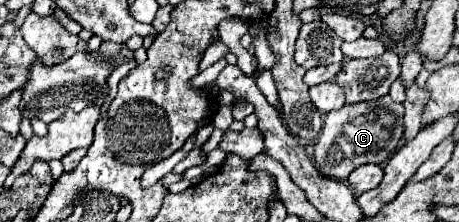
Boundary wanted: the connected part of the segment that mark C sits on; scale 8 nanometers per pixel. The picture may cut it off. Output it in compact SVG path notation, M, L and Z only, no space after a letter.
M389 95L375 101L343 105L325 115L323 129L315 143L315 165L325 177L345 181L349 173L365 163L383 163L399 147L403 135L403 105L397 105Z

